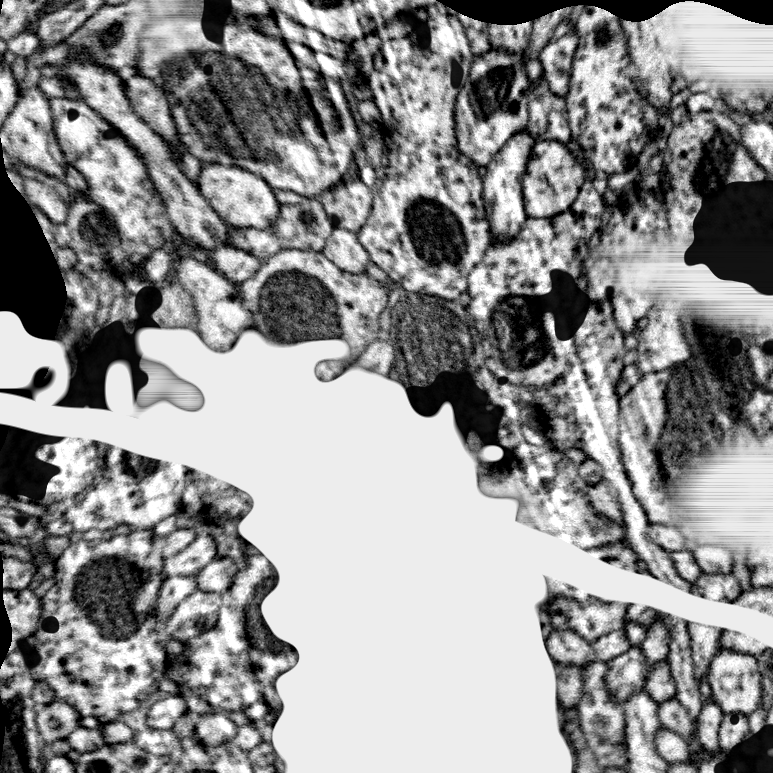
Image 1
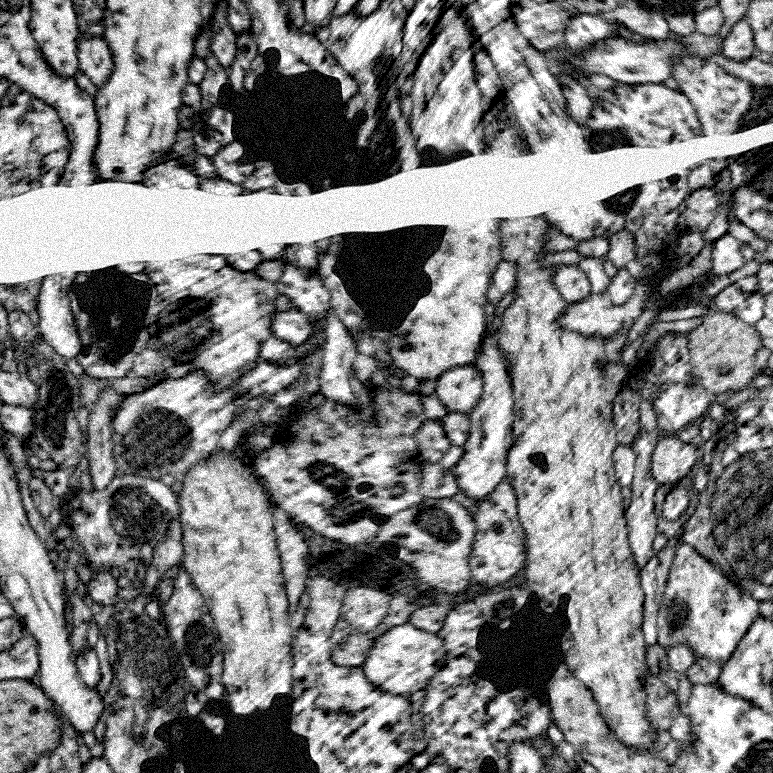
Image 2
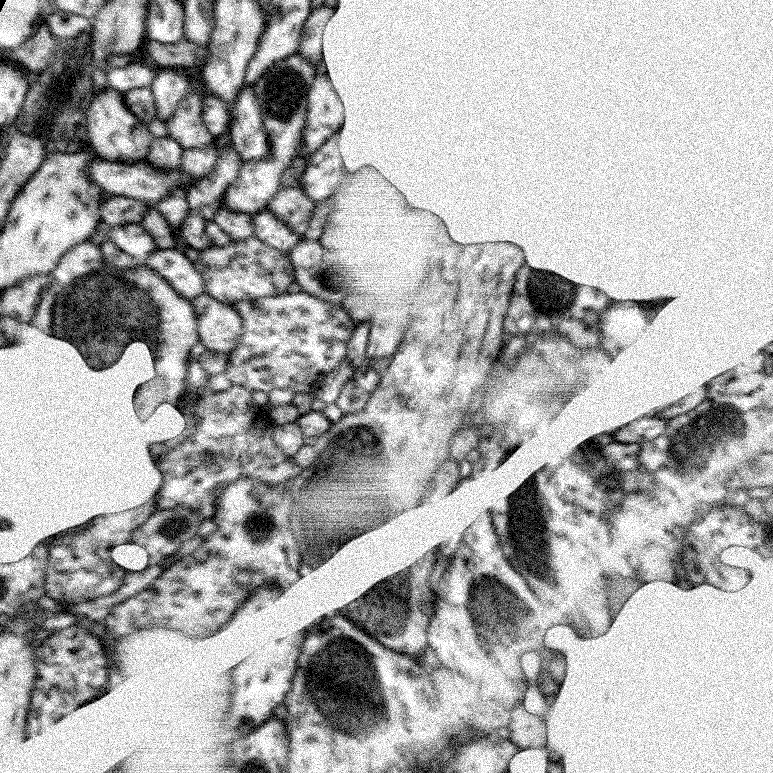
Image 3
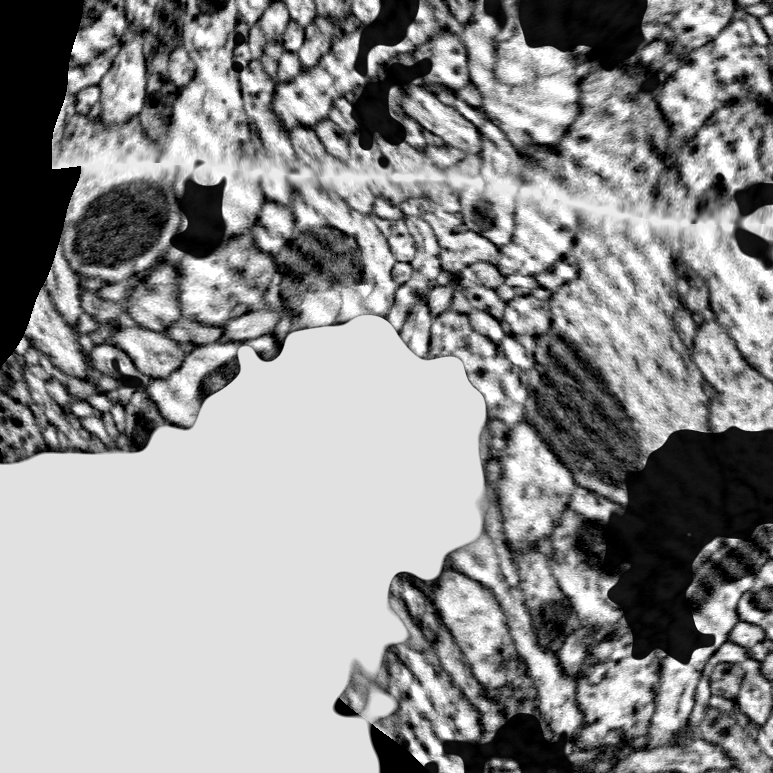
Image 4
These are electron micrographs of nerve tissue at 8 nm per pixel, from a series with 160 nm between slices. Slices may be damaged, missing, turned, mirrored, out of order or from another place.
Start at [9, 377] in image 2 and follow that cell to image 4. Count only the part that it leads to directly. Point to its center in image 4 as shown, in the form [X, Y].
[155, 356]

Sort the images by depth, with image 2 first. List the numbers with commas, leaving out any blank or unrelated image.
2, 4, 3, 1

